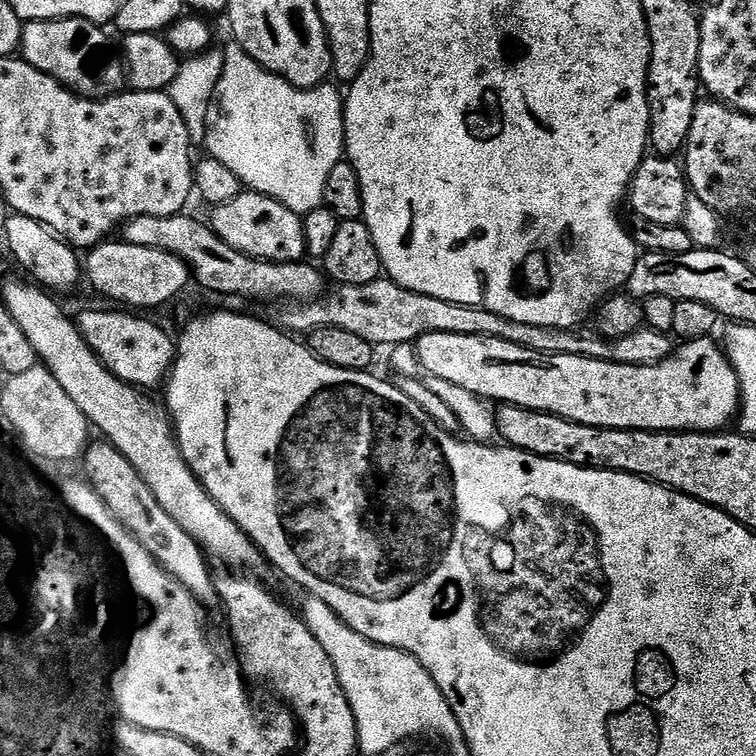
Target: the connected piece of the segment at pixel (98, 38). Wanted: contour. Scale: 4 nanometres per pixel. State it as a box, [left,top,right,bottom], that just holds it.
[20,20,128,100]

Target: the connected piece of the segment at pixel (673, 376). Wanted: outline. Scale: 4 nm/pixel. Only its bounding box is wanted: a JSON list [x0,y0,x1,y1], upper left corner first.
[414,334,740,432]

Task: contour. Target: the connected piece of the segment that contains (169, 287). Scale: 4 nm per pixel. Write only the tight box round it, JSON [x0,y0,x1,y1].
[86,242,190,310]

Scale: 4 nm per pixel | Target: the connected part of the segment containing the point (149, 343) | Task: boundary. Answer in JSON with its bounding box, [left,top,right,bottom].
[78,310,178,390]

